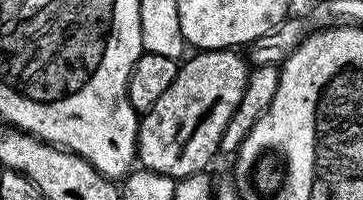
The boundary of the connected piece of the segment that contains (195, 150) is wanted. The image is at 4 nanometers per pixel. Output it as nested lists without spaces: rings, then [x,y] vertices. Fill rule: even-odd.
[[[215,48],[212,50],[201,50],[190,58],[186,64],[182,63],[178,67],[175,74],[175,82],[171,82],[171,86],[167,86],[167,91],[159,97],[159,102],[155,102],[155,106],[151,106],[151,110],[147,110],[141,117],[137,126],[137,160],[140,167],[150,168],[153,172],[159,174],[167,174],[174,178],[183,176],[193,176],[196,172],[205,172],[208,164],[212,162],[213,155],[218,155],[221,147],[221,139],[223,138],[223,130],[227,130],[227,122],[231,122],[231,118],[235,114],[235,110],[239,106],[239,102],[243,98],[243,94],[247,90],[247,82],[251,71],[250,65],[247,63],[246,57],[240,51],[230,50],[228,48]]]

